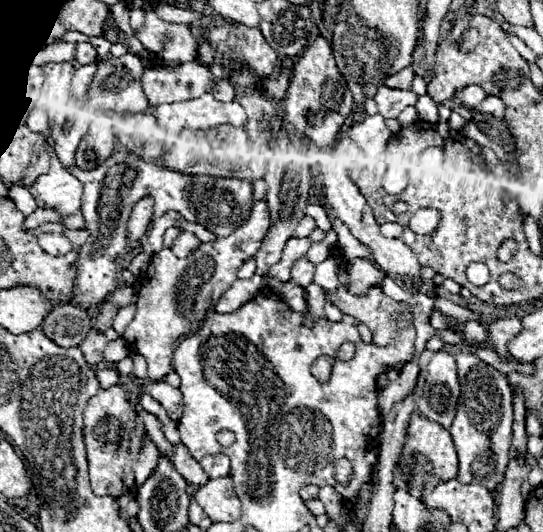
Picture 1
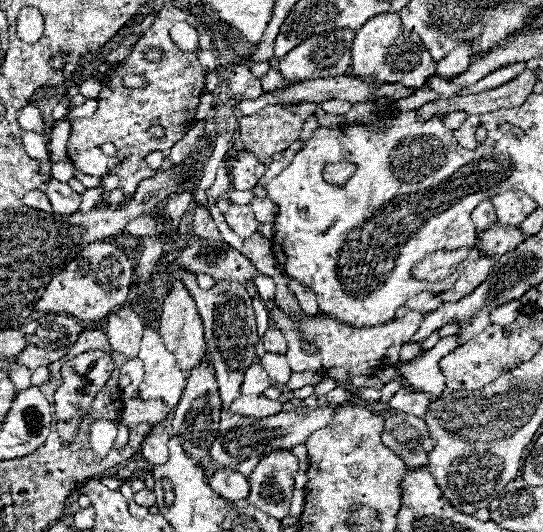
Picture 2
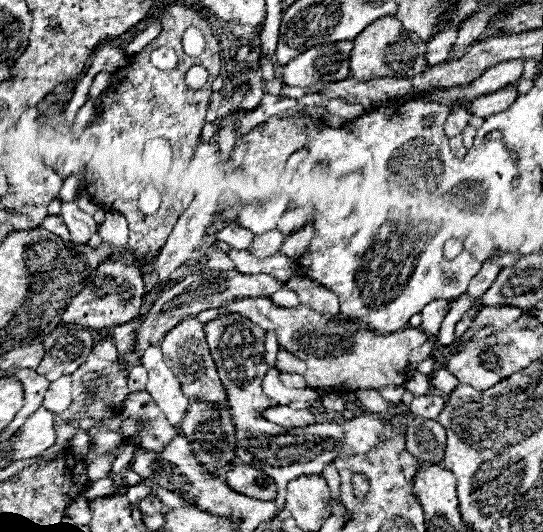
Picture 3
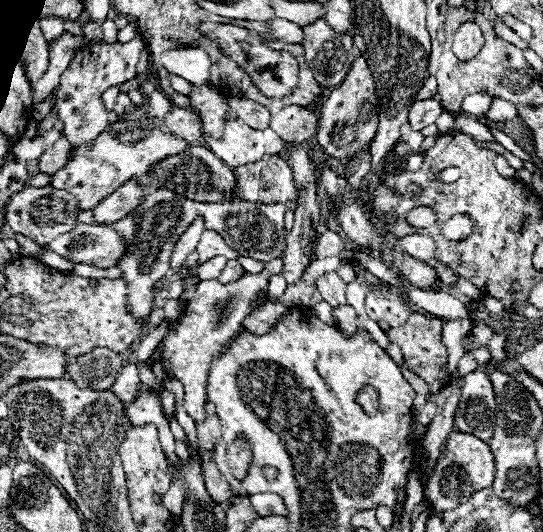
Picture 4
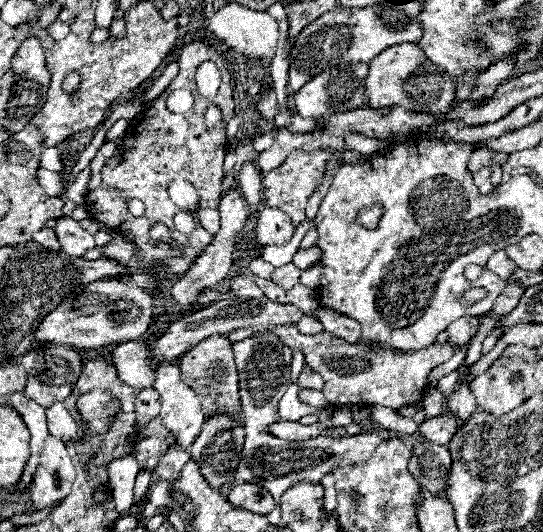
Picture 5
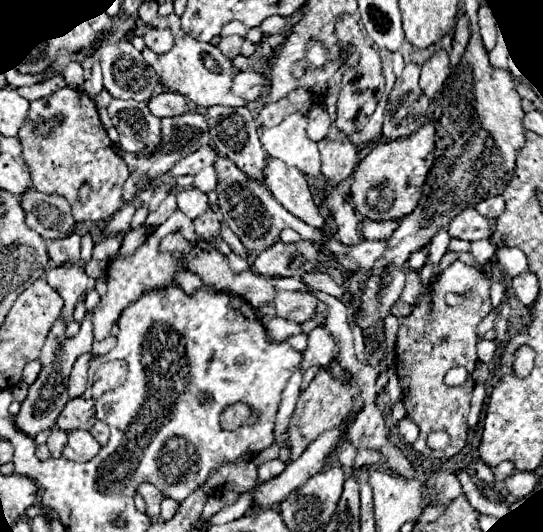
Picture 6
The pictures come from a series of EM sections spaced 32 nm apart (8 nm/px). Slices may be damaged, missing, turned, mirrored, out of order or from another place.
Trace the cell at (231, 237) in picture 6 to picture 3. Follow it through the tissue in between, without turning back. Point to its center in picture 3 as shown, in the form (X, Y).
(272, 347)

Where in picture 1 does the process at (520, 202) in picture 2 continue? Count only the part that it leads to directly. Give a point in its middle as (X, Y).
(216, 497)

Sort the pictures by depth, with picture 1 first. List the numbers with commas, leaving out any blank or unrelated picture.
1, 3, 5, 4, 2, 6

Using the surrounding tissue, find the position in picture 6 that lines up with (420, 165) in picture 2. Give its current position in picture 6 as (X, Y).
(171, 454)

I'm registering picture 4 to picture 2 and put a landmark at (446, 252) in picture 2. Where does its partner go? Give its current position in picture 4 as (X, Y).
(248, 465)

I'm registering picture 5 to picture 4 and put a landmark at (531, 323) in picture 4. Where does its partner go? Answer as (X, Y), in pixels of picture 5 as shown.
(234, 76)

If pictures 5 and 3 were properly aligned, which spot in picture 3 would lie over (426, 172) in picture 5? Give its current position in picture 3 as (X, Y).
(406, 136)

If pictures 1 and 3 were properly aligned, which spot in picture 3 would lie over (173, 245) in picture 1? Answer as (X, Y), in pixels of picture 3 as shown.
(296, 375)

